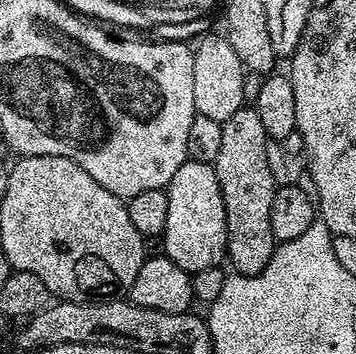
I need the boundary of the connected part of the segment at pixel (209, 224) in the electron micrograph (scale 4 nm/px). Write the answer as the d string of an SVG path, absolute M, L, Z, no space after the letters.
M188 160L185 164L181 164L181 168L177 168L177 176L173 176L173 180L165 189L169 196L169 220L165 220L165 232L161 236L162 253L190 275L201 272L205 268L219 266L227 253L227 221L225 200L221 196L214 165L209 162Z

